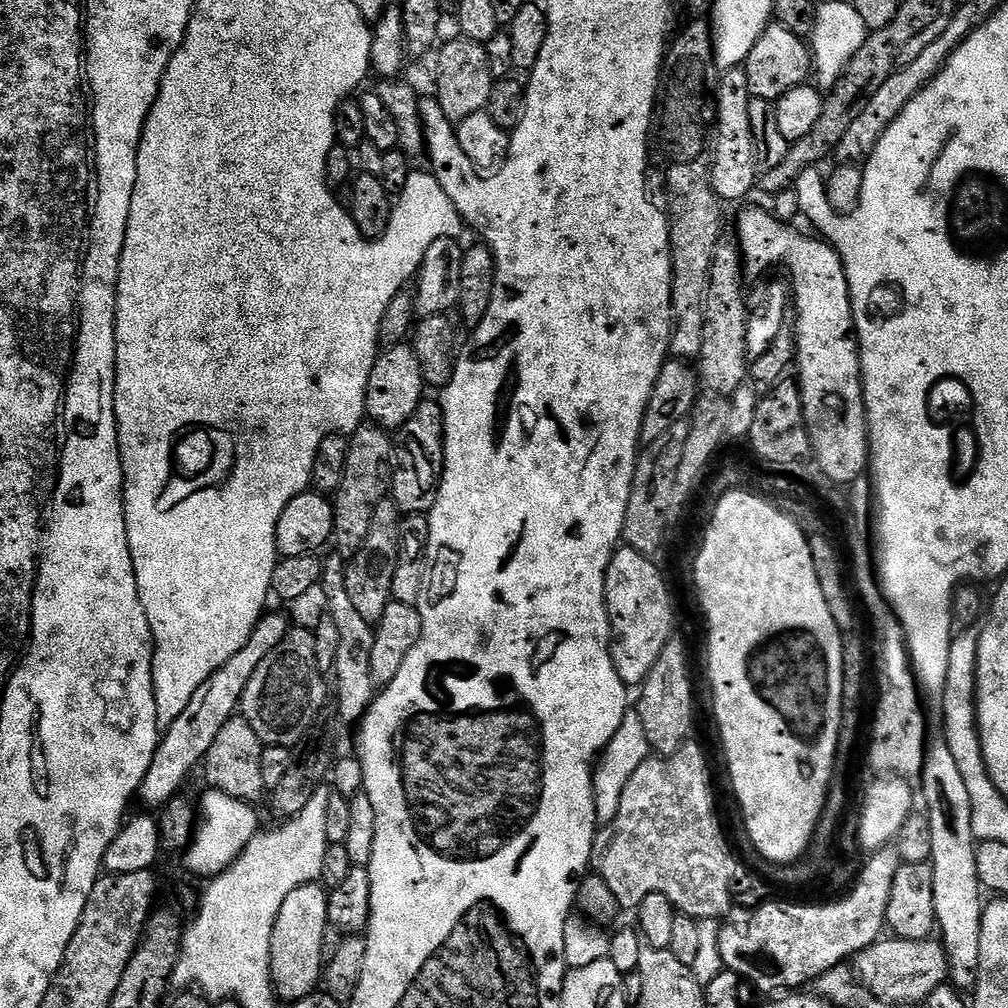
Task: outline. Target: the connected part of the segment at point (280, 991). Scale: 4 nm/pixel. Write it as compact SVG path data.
M319 883L303 884L298 890L290 890L270 938L272 947L272 986L281 1001L306 1000L322 980L325 961L322 958L322 940L328 922L328 892Z

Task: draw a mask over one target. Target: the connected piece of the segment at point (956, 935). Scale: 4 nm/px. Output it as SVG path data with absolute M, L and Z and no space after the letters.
M936 738L927 745L924 769L918 777L924 791L928 831L933 842L930 863L934 870L934 910L938 936L948 956L950 980L957 989L976 987L978 942L980 941L980 892L982 885L976 869L977 838L972 829L972 807L966 781L958 771L958 762L950 754L943 739Z

